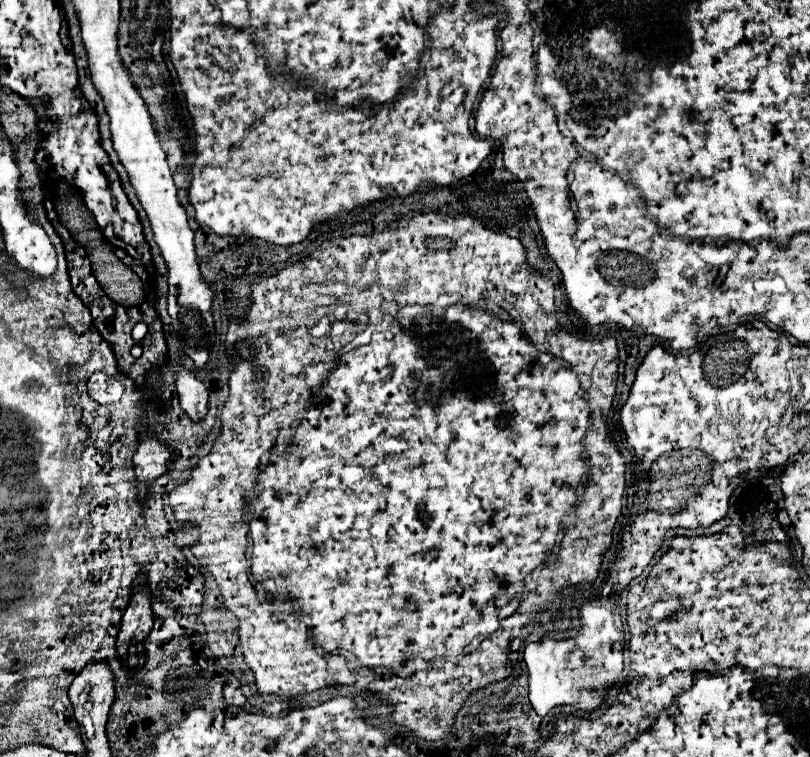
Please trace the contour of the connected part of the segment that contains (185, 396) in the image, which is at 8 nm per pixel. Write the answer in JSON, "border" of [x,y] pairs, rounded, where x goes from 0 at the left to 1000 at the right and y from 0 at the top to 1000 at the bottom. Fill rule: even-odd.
{"border":[[[219,486],[219,520],[223,528],[223,539],[238,557],[248,557],[256,550],[258,518],[228,486]]]}

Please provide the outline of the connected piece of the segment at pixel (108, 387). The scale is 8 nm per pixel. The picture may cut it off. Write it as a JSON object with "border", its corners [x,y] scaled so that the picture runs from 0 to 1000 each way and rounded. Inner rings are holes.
{"border":[[[117,491],[110,499],[107,513],[110,513],[110,526],[117,528],[120,534],[127,534],[127,536],[147,531],[152,523],[152,507],[127,491]]]}

